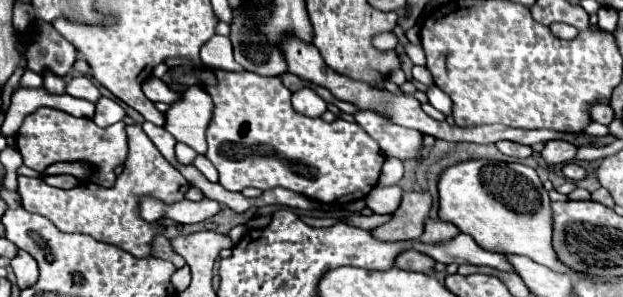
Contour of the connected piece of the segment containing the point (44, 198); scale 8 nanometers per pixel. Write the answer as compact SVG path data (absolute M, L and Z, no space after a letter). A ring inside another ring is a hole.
M141 125L127 127L127 141L129 141L129 157L124 163L123 173L117 177L113 187L101 187L95 185L93 181L83 181L73 189L57 189L41 179L19 175L17 191L21 193L23 207L31 213L39 213L47 217L63 233L85 233L95 237L97 241L113 243L137 258L149 257L153 243L153 227L165 227L165 225L159 225L161 221L147 223L139 215L141 197L149 195L163 203L175 203L185 199L189 183L159 153L153 141L143 133Z

